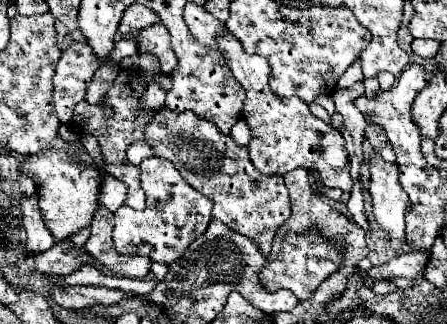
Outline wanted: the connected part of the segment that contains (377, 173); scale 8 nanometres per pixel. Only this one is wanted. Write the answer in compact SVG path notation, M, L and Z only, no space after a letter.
M379 153L369 159L369 195L377 225L389 233L391 247L405 245L405 213L409 211L407 193L397 181L397 165L385 161Z

